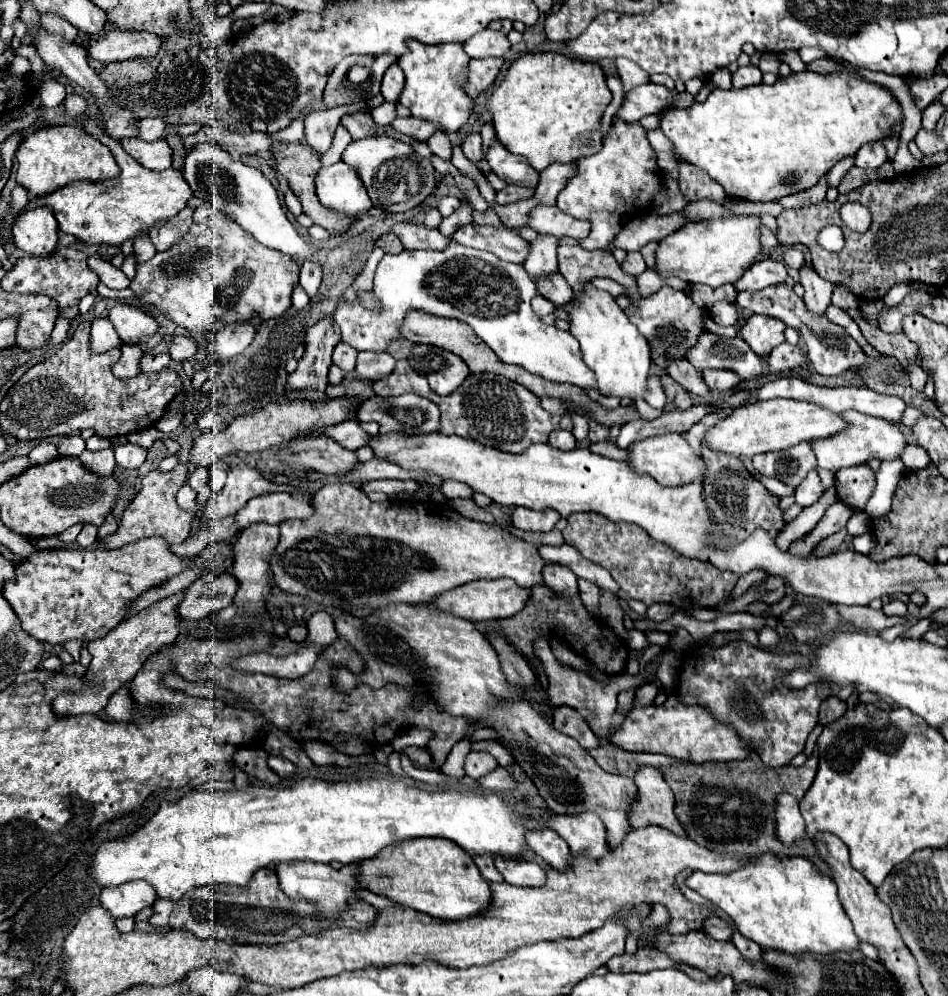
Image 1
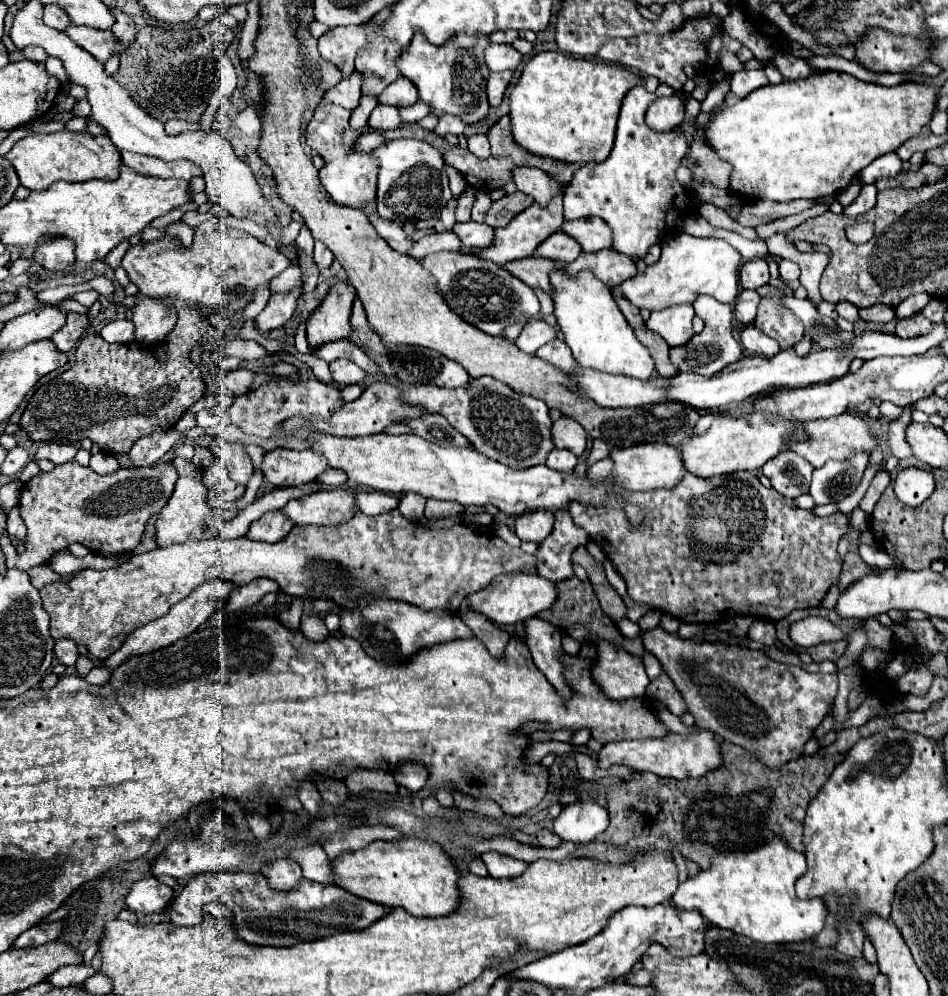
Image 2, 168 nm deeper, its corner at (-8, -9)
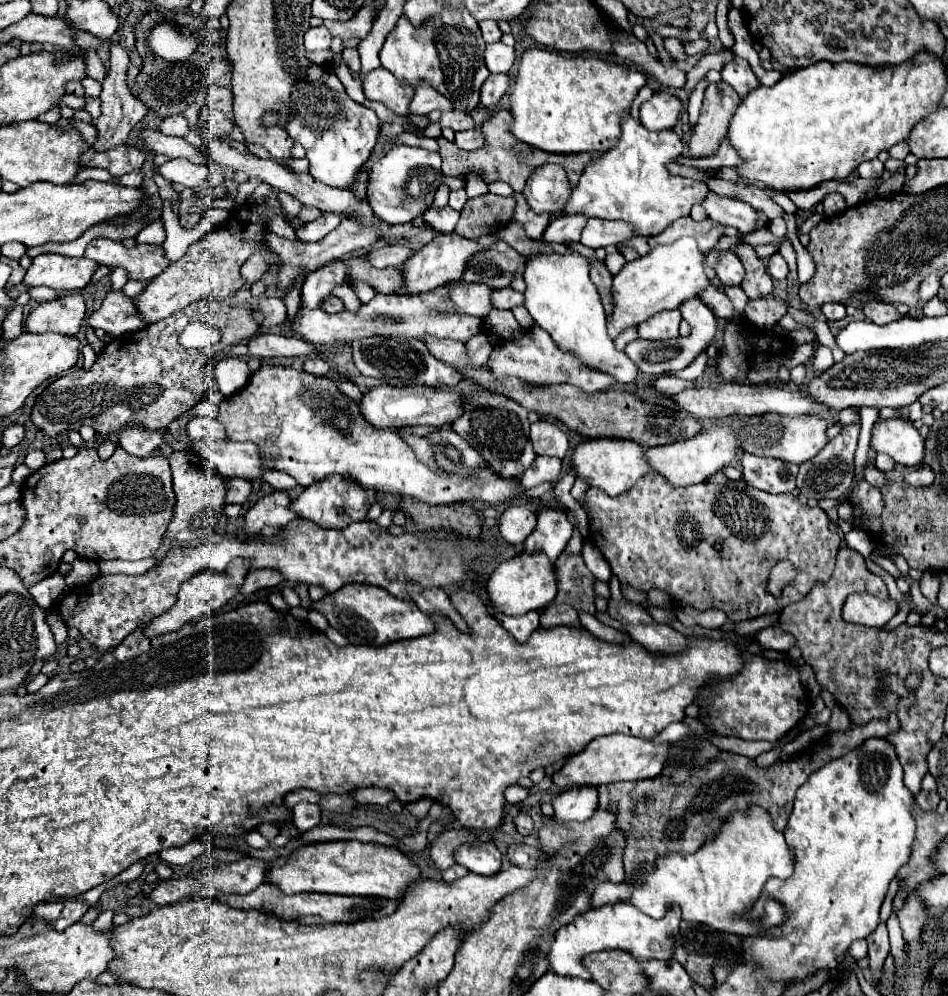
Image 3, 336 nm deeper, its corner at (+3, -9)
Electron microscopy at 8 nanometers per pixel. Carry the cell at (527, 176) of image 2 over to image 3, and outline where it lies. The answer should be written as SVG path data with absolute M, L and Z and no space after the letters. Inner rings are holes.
M544 164L528 178L524 196L534 212L556 214L556 210L560 210L560 206L568 202L570 190L572 188L564 168L556 164Z

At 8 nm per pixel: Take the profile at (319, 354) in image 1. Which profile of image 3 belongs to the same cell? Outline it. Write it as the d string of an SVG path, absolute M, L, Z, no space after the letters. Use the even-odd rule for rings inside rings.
M344 260L330 262L328 266L320 266L320 270L310 272L302 286L302 306L320 308L320 302L324 300L324 296L328 296L334 286L342 284L344 278L346 278Z

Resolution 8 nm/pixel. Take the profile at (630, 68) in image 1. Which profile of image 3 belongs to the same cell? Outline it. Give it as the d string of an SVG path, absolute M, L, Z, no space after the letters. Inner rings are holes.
M626 114L618 146L586 166L562 214L584 214L604 220L624 220L634 224L640 236L656 236L674 220L688 216L690 208L706 198L708 188L704 182L672 176L666 170L666 164L683 152L684 145L680 137L671 129L652 132L644 128L644 132L636 132L632 130L634 126L644 128L630 114Z

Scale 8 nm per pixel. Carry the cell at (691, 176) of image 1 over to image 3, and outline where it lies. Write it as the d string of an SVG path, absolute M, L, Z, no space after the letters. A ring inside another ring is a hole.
M722 80L706 88L700 120L688 142L692 158L712 156L718 150L720 140L726 136L728 122L740 102L742 98L736 94L736 90L732 90L732 86Z

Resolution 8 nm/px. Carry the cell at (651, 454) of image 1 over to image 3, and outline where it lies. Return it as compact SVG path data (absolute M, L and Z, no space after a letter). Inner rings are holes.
M594 438L586 440L576 446L572 452L572 470L578 478L588 482L592 488L600 488L602 492L608 492L610 496L618 496L626 490L630 490L638 478L650 472L648 462L644 460L644 450L632 440L616 440L616 438Z

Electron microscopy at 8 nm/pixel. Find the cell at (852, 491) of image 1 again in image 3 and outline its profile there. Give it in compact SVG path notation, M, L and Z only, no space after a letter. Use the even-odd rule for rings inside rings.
M866 466L864 470L864 480L870 484L870 486L876 486L876 488L882 488L886 484L886 474L882 470L878 470L876 466Z

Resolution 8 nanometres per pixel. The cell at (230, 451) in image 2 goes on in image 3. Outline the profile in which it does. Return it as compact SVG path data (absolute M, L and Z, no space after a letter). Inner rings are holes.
M192 416L186 424L186 430L188 430L188 436L190 438L206 438L206 434L212 438L212 440L226 440L226 432L224 428L216 422L216 418L208 418L208 416Z

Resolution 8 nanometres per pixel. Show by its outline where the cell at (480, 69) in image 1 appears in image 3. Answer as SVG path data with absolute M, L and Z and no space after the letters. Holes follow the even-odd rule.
M490 74L482 86L482 92L480 92L482 106L490 108L490 106L498 104L500 98L506 94L508 86L510 86L510 78L506 74Z

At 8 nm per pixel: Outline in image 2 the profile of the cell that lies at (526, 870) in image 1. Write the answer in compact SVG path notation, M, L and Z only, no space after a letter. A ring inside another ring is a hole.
M485 852L481 858L483 858L491 878L517 878L529 866L523 860L515 860L511 856L503 856L499 852Z

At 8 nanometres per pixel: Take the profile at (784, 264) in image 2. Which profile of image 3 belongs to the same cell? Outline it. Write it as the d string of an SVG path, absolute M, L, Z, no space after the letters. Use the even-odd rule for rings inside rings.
M778 252L772 254L770 260L768 260L768 274L774 280L784 280L788 276L788 264L786 264L786 260Z

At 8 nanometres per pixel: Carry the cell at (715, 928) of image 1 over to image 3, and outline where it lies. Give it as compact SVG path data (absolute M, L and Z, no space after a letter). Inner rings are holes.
M616 902L608 906L598 906L592 910L586 910L584 914L578 914L568 926L562 926L556 932L552 950L548 954L548 960L552 964L552 970L560 976L578 976L578 978L590 978L586 976L586 968L582 964L582 958L590 952L600 950L628 950L636 960L670 960L672 948L674 948L674 936L678 932L680 924L680 908L672 906L672 910L666 910L666 914L660 920L654 920L634 906L626 902Z

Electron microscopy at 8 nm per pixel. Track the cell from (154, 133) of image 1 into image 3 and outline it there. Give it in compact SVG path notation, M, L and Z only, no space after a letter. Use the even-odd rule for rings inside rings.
M170 116L160 124L160 132L168 136L186 136L188 134L188 122L186 118L180 116Z

